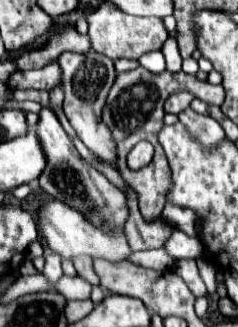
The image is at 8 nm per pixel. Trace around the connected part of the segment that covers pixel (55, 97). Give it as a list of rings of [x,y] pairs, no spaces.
[[[55,87],[52,91],[49,92],[50,94],[50,105],[49,107],[55,112],[57,115],[62,127],[68,134],[68,136],[73,140],[76,137],[76,132],[71,126],[70,122],[68,121],[64,111],[63,111],[63,99],[64,99],[64,92],[62,88]]]

